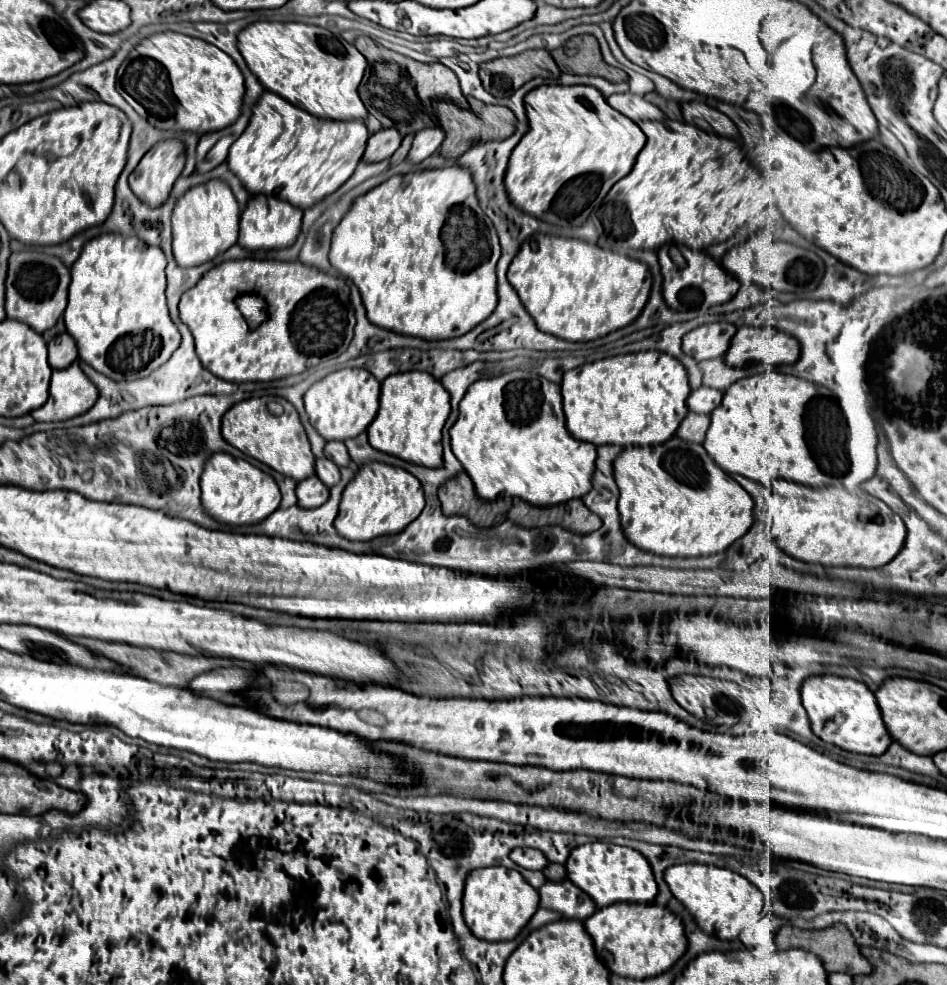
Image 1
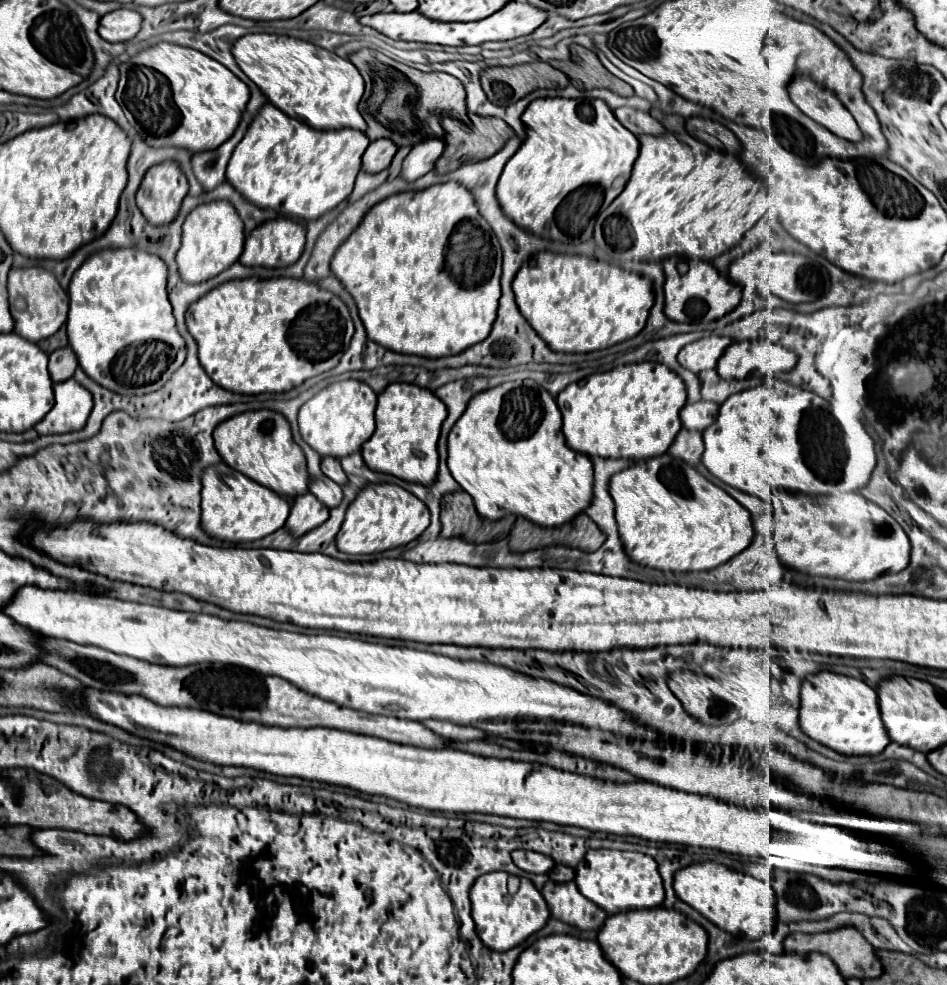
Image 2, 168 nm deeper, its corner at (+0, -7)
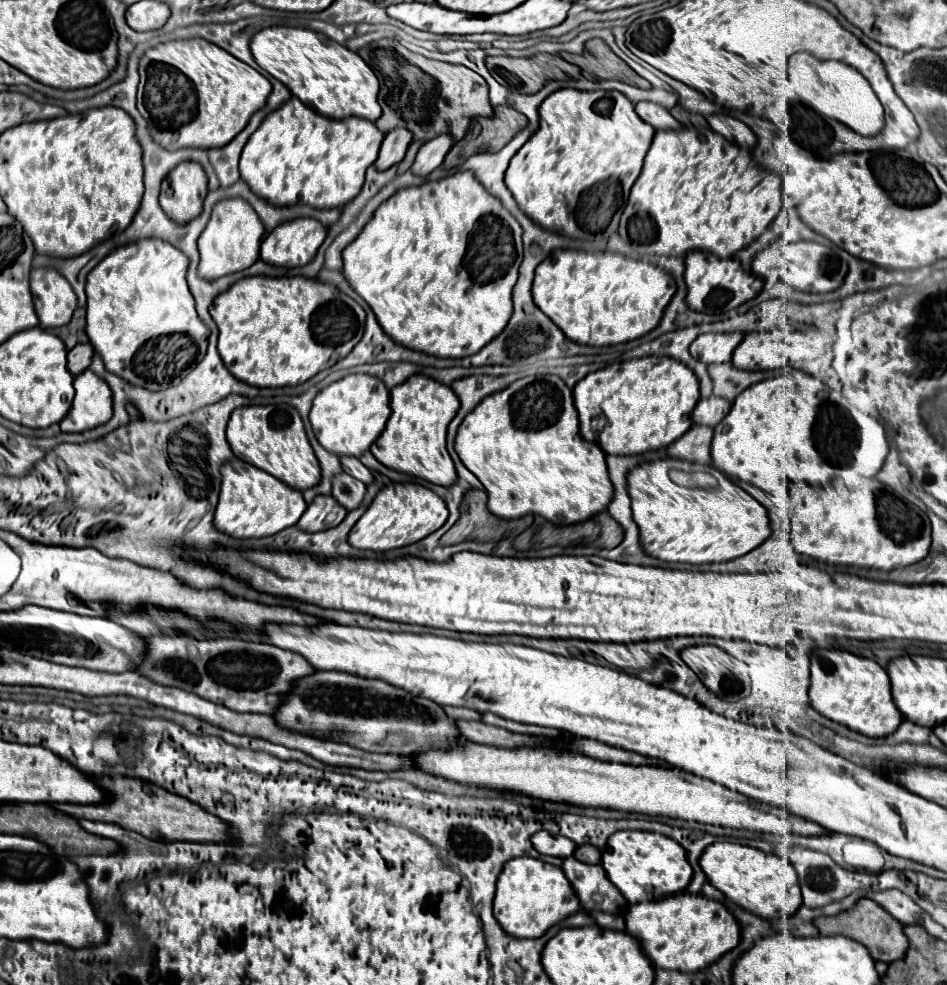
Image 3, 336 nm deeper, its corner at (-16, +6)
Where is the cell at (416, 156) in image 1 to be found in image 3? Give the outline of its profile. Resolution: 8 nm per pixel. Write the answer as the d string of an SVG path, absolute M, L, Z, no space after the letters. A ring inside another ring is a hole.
M440 135L440 137L434 137L432 141L426 141L418 155L416 155L416 161L414 165L410 167L410 171L414 175L420 175L420 177L426 177L432 169L440 167L446 153L450 151L450 147L454 145L454 139L450 135Z

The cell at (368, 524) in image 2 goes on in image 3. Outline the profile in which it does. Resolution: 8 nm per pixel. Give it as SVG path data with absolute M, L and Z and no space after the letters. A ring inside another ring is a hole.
M390 483L378 491L370 507L356 521L356 525L348 535L348 543L358 549L388 551L424 539L432 531L440 529L446 519L448 519L446 503L434 491L418 483Z

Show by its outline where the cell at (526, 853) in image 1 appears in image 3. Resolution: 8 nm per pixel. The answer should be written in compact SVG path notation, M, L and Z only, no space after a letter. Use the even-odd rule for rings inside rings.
M538 831L536 835L532 835L532 845L538 853L542 855L552 855L552 857L570 857L576 849L576 843L572 843L570 839L562 837L562 835L550 835L546 831Z

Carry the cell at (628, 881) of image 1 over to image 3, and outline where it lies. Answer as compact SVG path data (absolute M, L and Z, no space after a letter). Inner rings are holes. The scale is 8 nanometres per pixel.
M646 831L614 833L602 849L602 867L628 903L658 901L666 895L682 893L692 879L692 867L686 861L686 851L674 839Z

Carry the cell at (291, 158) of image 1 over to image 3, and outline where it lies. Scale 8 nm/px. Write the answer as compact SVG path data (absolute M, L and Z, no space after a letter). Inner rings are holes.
M290 97L276 111L266 115L262 125L250 135L240 157L240 177L252 187L252 191L256 191L256 195L274 205L306 203L316 209L342 207L360 193L364 185L364 173L376 161L382 139L384 133L380 133L380 129L368 119L328 119L306 107L300 99Z

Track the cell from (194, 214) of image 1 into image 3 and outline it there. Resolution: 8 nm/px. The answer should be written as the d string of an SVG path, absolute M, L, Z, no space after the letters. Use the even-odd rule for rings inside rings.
M240 197L218 201L212 209L206 229L198 237L198 251L200 251L198 275L202 279L212 281L250 267L260 257L258 251L262 239L264 239L264 225L250 203L246 203Z

